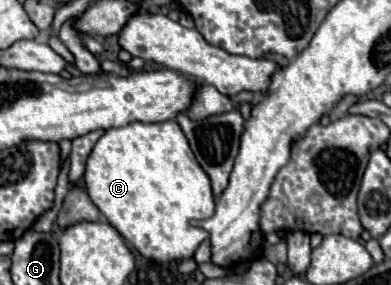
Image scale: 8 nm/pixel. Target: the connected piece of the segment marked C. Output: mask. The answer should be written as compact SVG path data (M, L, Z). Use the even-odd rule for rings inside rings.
M165 120L157 124L131 122L121 128L109 128L97 140L95 148L89 154L87 170L85 170L85 188L93 200L93 204L101 210L101 214L109 220L117 232L137 248L137 252L145 258L171 262L171 260L187 260L193 258L195 248L203 240L207 240L207 232L199 226L193 226L193 220L209 218L215 212L215 198L211 192L211 178L197 164L183 130L175 120Z

